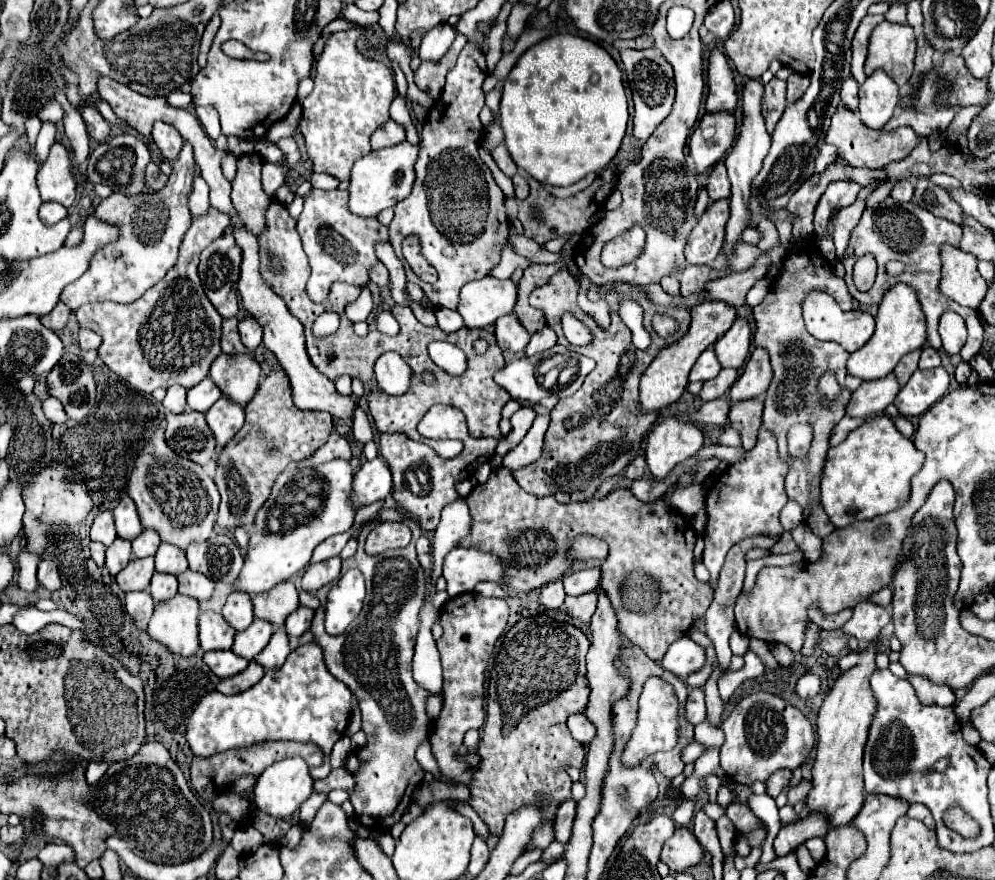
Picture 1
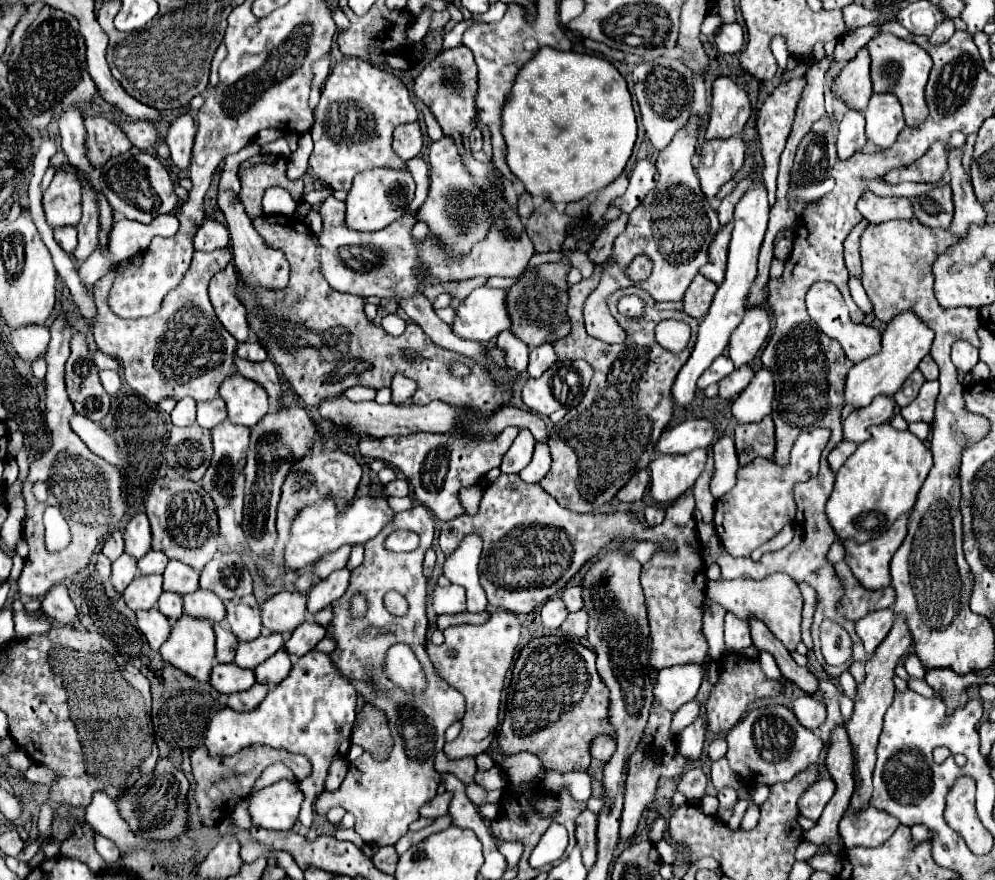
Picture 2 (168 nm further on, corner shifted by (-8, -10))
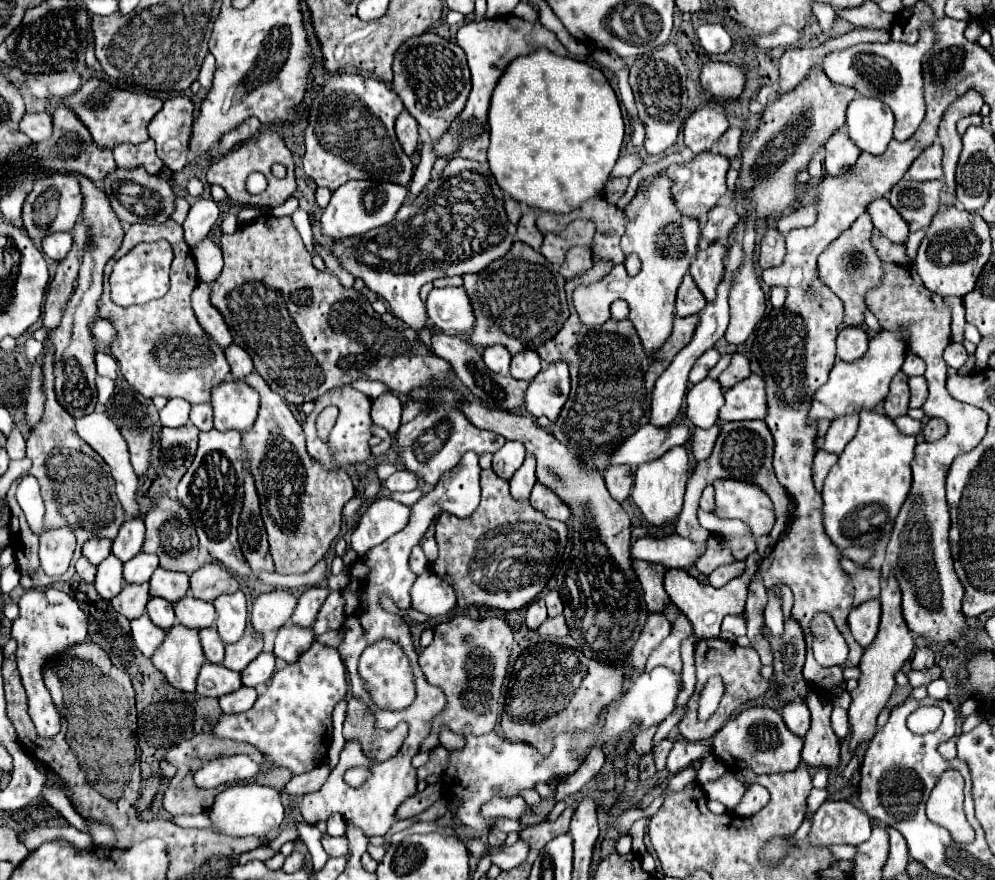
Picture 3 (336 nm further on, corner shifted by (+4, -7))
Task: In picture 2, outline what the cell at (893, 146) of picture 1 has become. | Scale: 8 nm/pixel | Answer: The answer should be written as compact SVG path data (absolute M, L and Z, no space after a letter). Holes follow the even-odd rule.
M934 143L930 151L920 157L912 167L906 167L904 171L892 171L888 175L888 183L902 183L902 181L914 181L914 183L938 183L944 179L944 173L948 171L946 163L946 145Z

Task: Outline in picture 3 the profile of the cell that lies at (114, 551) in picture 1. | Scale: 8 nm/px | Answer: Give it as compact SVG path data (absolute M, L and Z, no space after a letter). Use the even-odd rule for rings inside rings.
M108 556L106 560L102 560L102 564L98 566L98 574L96 574L96 582L94 582L98 594L104 600L114 598L122 586L124 586L124 578L122 578L122 562L116 560L116 556Z

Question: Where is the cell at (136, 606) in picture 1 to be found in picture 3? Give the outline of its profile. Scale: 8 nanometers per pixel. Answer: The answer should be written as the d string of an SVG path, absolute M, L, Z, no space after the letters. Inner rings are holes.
M144 614L136 620L130 620L130 624L132 624L132 638L134 638L138 650L146 658L150 658L154 654L154 650L162 644L166 632L162 628L156 628L156 624L152 624L148 614Z

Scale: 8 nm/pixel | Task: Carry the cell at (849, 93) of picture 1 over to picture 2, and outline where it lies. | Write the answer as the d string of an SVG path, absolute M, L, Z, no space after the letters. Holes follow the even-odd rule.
M846 111L838 123L838 159L846 161L850 159L858 149L866 145L866 133L864 133L864 113L862 111Z

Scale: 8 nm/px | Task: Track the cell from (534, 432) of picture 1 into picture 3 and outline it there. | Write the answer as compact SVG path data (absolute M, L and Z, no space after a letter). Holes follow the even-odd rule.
M526 456L524 464L510 478L512 496L518 500L528 500L534 482L536 482L536 460L534 460L534 456Z

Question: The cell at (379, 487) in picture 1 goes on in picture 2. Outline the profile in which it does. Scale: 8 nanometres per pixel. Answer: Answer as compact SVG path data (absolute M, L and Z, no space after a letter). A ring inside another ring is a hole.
M398 475L396 481L392 481L392 483L388 483L388 485L384 487L384 493L386 493L386 495L406 497L406 495L410 495L410 485L408 485L408 481L406 481L402 475Z

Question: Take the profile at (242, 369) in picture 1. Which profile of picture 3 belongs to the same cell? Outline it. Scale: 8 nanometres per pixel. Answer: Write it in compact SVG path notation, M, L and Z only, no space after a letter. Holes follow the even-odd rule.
M226 380L212 388L214 428L238 430L252 428L258 414L258 396L242 380Z

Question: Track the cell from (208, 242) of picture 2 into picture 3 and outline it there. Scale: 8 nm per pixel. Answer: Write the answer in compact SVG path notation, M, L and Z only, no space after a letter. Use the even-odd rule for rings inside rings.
M206 236L204 240L200 240L200 244L196 244L196 248L192 248L192 252L198 266L200 282L214 282L222 270L220 246L210 236Z

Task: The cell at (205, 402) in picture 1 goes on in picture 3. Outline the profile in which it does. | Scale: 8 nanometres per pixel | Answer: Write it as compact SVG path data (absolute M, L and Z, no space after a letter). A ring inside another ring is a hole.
M196 404L190 410L190 422L198 430L210 430L212 428L212 406L210 404Z

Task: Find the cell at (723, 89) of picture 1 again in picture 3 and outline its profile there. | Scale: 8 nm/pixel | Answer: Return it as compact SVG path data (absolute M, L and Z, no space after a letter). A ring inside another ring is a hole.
M706 104L698 108L684 124L684 142L694 152L706 152L712 148L712 142L720 138L728 130L728 120L722 112L714 108L714 104Z

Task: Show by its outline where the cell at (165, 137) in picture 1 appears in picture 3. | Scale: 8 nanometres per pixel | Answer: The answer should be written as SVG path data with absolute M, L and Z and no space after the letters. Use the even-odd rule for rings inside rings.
M186 96L164 102L162 110L150 122L150 138L156 142L156 154L170 170L182 170L188 162L188 140L192 132L194 104Z

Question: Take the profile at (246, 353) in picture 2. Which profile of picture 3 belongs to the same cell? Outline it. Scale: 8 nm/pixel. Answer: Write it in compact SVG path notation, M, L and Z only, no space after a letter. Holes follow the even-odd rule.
M230 344L230 346L226 348L226 360L228 360L228 364L230 364L232 374L234 374L236 380L244 378L246 374L250 374L250 372L254 370L252 358L248 356L248 352L244 352L244 348L240 348L240 346L236 346L236 344Z

